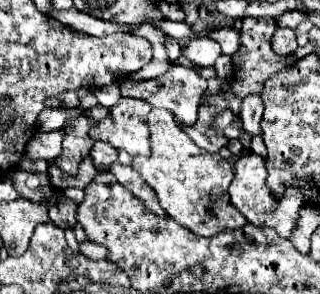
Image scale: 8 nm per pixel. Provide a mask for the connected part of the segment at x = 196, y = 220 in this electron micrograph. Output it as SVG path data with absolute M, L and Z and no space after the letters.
M150 110L148 130L152 152L146 158L132 158L132 168L138 170L144 182L158 194L160 206L166 214L188 230L194 230L198 236L214 236L220 230L246 224L246 218L230 204L228 187L234 173L228 160L220 154L210 154L198 148L166 110Z

